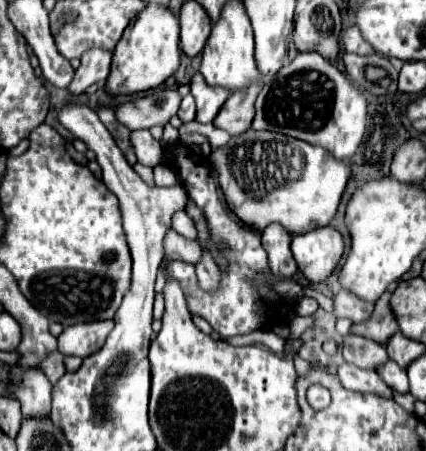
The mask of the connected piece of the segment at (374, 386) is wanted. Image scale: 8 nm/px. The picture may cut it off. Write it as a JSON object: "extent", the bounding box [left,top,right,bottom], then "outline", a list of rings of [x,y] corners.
{"extent":[337,363,391,397],"outline":[[[343,363],[343,365],[339,365],[337,375],[339,375],[339,381],[351,391],[379,393],[383,397],[391,397],[391,389],[377,375],[377,371],[365,371],[353,363]]]}

